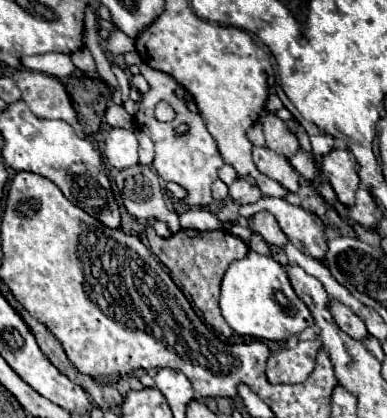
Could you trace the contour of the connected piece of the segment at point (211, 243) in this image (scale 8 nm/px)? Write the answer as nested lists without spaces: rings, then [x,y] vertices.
[[[152,227],[146,229],[146,237],[150,241],[152,253],[170,269],[170,275],[174,277],[176,283],[182,285],[182,289],[192,297],[196,309],[202,313],[204,321],[222,333],[224,337],[232,335],[232,329],[226,325],[224,317],[220,315],[218,309],[218,295],[220,295],[220,281],[228,269],[228,265],[236,259],[242,259],[248,253],[246,243],[222,229],[216,231],[194,231],[194,229],[180,229],[168,239],[162,239],[154,233]]]

